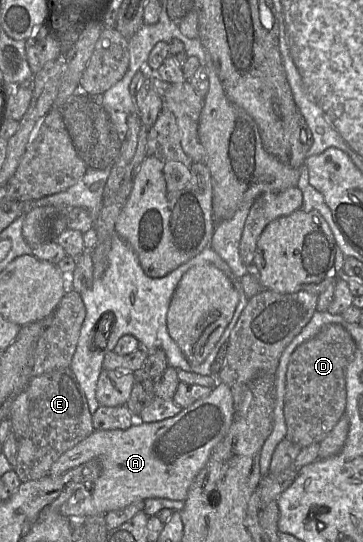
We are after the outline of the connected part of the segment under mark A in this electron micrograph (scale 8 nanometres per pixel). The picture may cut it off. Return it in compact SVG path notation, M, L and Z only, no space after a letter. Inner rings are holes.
M219 382L211 393L183 408L177 415L156 422L134 423L126 430L95 430L88 437L65 451L51 466L49 475L58 476L90 460L101 462L101 475L92 489L79 489L61 507L61 514L71 520L122 509L136 501L164 498L185 501L198 473L205 467L216 445L226 436L235 417L235 405L229 386Z

